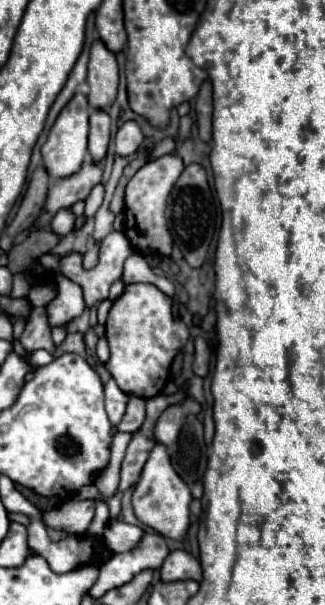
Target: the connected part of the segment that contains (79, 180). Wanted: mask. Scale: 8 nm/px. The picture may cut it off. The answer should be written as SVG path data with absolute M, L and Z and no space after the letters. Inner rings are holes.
M82 164L82 168L68 176L58 178L52 182L46 206L48 208L68 208L76 204L78 200L86 200L90 190L100 182L102 178L102 166L96 164Z

